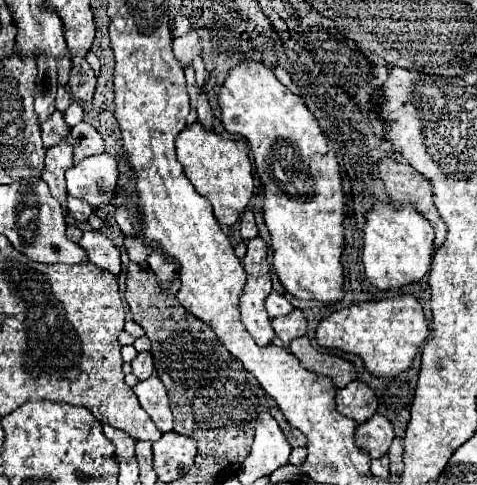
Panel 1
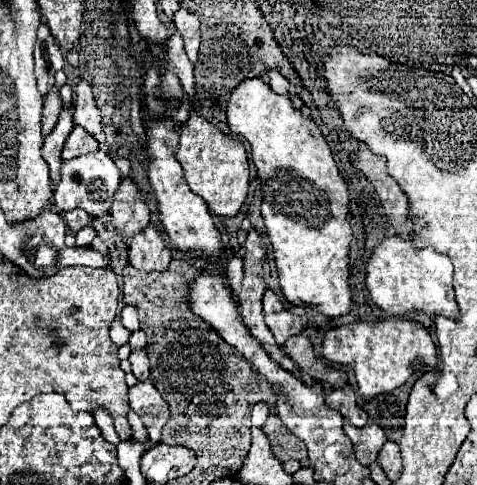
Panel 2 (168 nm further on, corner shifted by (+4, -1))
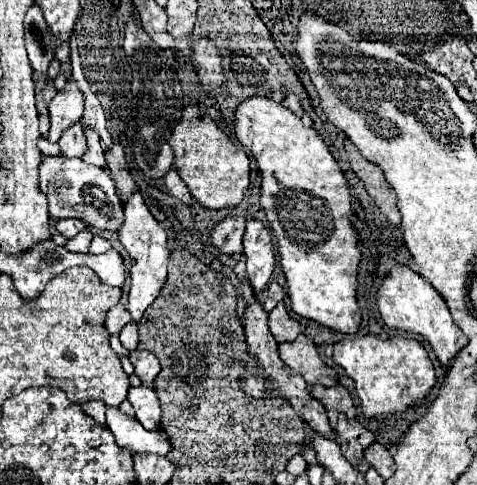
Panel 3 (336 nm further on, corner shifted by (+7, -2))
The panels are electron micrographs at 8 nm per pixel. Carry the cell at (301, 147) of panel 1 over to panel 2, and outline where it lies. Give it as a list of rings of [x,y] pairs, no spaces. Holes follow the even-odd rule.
[[[248,78],[232,90],[228,108],[230,134],[250,142],[250,154],[262,182],[262,218],[274,246],[278,282],[288,302],[314,306],[336,318],[350,312],[348,186],[340,176],[330,146],[318,124],[292,106],[290,96],[276,94],[262,78]]]

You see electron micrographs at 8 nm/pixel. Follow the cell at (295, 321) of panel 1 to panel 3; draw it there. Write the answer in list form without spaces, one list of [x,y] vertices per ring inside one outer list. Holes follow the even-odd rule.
[[[279,303],[271,313],[269,313],[269,329],[277,343],[283,341],[293,341],[301,333],[301,325],[297,319],[293,319],[285,307],[285,303]]]

